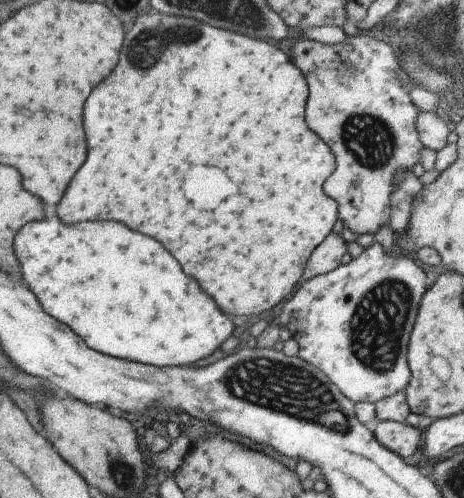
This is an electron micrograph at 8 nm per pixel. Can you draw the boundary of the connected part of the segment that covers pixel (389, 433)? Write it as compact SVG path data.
M380 421L373 433L381 445L402 458L410 458L420 450L424 436L418 427L398 421Z

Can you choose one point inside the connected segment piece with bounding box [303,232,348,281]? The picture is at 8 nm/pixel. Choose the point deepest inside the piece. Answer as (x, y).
(327, 256)

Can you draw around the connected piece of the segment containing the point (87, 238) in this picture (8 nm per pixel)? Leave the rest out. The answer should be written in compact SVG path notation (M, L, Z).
M52 218L46 222L34 221L19 232L15 240L15 247L16 252L20 252L20 260L24 260L24 276L32 284L32 288L36 290L40 300L44 300L44 308L48 308L48 312L52 312L52 316L56 316L58 320L64 320L74 332L80 332L80 336L84 336L84 340L88 340L88 344L92 344L92 348L96 348L98 352L104 352L104 354L110 354L116 358L156 364L160 368L192 366L192 364L198 364L200 360L216 354L224 346L224 342L234 334L236 324L234 324L232 316L228 316L220 306L216 310L216 300L204 288L200 288L198 280L190 278L184 272L178 258L174 258L158 240L132 230L124 222L84 222L84 224L70 226L70 224L64 224L60 218Z

